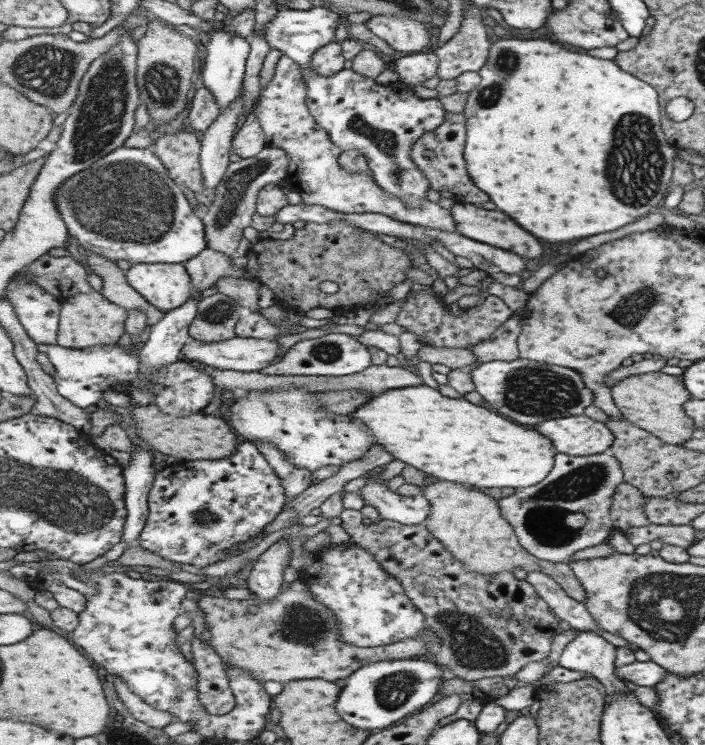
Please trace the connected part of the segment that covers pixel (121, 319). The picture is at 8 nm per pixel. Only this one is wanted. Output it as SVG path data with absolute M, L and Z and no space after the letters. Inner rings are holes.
M102 291L81 292L68 302L63 302L59 322L58 344L67 348L91 348L99 345L114 345L126 332L129 312L109 301Z

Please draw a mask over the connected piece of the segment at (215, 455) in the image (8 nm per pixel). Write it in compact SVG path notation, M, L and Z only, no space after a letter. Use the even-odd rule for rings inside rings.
M151 403L147 406L132 408L135 428L139 438L151 446L153 452L175 457L178 462L192 462L201 459L223 459L238 451L237 435L225 420L205 413L193 416L169 416L159 406Z

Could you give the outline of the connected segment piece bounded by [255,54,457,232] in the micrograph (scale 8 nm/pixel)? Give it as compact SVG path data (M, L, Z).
M284 54L279 58L273 79L261 92L261 99L255 108L268 146L283 148L289 154L290 168L284 180L293 191L299 193L303 203L320 205L332 212L344 214L383 214L424 228L457 232L453 212L451 209L441 208L435 199L426 200L426 204L420 208L412 208L401 198L392 196L378 186L370 170L360 174L345 170L339 164L343 149L331 139L330 132L315 119L314 113L310 111L307 95L302 69L296 60Z

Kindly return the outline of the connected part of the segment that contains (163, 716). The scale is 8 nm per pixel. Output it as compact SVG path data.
M117 677L117 690L121 694L123 703L139 721L145 722L156 729L167 728L169 724L178 722L177 716L158 710L151 704L148 704L142 696L131 691L130 686L119 677Z

